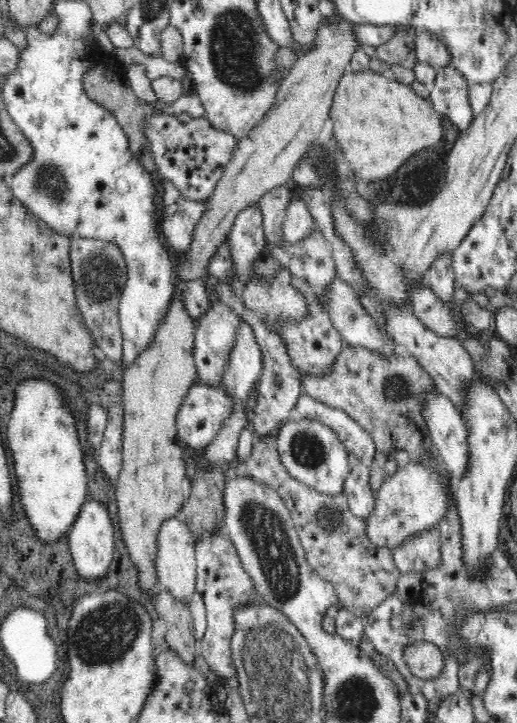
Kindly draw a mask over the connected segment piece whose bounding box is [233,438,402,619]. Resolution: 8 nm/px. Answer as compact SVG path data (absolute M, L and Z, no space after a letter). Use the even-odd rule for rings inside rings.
M274 438L255 442L246 461L235 465L233 476L260 479L282 498L292 512L308 565L320 578L332 583L344 608L364 619L373 608L394 594L398 578L402 575L390 549L372 544L366 533L365 522L353 515L343 493L318 493L316 489L293 479L281 463Z

